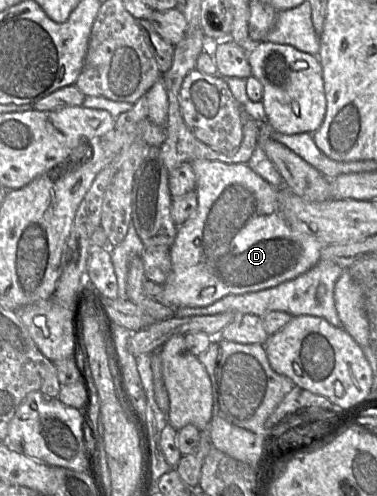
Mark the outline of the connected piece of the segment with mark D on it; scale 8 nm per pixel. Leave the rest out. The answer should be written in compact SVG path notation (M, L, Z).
M196 159L191 162L191 166L196 175L196 193L197 209L194 215L184 224L177 228L177 235L170 246L171 272L163 284L164 300L170 306L177 308L187 307L204 307L213 304L221 298L230 294L244 294L267 289L276 286L284 281L294 279L312 269L320 261L320 253L323 245L314 236L292 229L280 215L278 210L278 190L256 174L247 164L243 163L223 163L219 161L210 161Z

